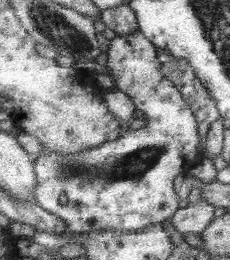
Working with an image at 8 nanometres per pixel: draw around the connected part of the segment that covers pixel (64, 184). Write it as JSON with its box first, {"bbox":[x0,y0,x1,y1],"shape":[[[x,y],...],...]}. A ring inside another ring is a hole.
{"bbox":[35,31,205,232],"shape":[[[138,31],[128,36],[116,35],[107,52],[105,67],[110,69],[116,87],[131,96],[137,109],[143,112],[143,122],[130,127],[115,142],[78,153],[62,154],[43,150],[36,158],[35,169],[39,180],[36,202],[65,220],[72,232],[108,229],[138,232],[171,219],[180,208],[180,198],[174,190],[176,176],[190,172],[205,159],[200,148],[202,138],[196,115],[174,82],[166,78],[162,71],[163,64],[158,60],[159,51],[152,41]]]}

